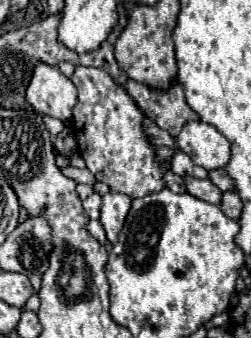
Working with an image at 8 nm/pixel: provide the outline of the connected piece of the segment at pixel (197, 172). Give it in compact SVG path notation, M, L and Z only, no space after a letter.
M178 151L174 157L172 157L172 171L182 175L182 177L196 177L196 179L208 179L208 171L204 167L198 167L192 163L192 159Z

